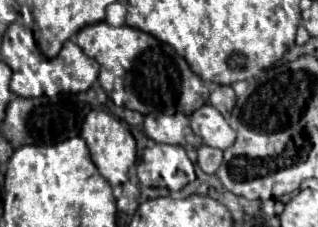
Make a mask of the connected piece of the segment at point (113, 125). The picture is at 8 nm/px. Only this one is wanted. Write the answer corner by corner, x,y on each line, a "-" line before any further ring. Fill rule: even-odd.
92,110
80,130
80,136
86,140
92,160
100,174
112,184
124,184
128,180
128,170
136,162
136,140
132,138
127,124
104,110

